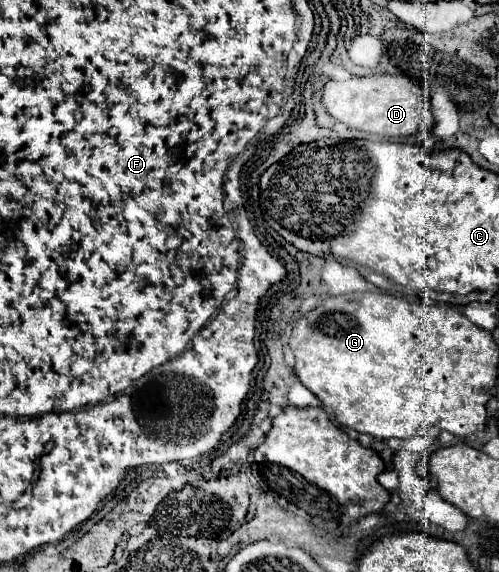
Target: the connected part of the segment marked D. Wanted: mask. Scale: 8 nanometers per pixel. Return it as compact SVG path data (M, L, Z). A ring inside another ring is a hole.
M372 75L352 77L346 81L328 81L324 87L324 105L340 123L380 137L408 137L420 131L434 131L430 93L404 75Z

